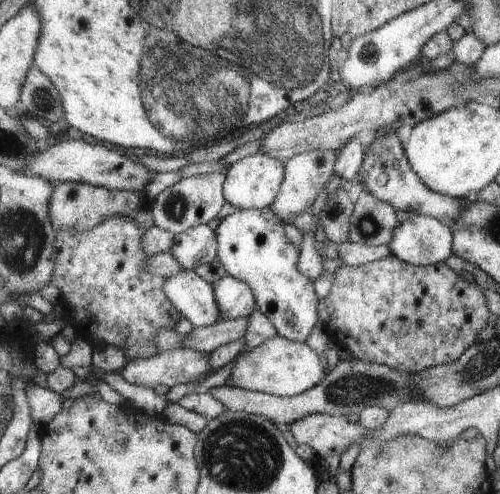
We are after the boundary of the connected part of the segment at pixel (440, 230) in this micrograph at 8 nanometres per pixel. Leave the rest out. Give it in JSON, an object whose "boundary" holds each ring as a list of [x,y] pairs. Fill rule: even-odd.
{"boundary":[[[410,215],[407,220],[399,222],[393,228],[393,238],[387,246],[391,250],[391,255],[395,255],[403,262],[421,266],[432,265],[445,261],[453,253],[454,236],[450,223],[427,215]]]}

